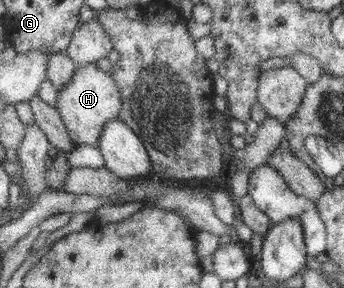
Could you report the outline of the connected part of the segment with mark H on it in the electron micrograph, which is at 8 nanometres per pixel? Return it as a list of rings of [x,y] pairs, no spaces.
[[[94,63],[77,66],[70,83],[58,90],[57,110],[71,140],[78,145],[96,147],[102,139],[103,128],[122,114],[122,94],[114,75],[98,68]]]

